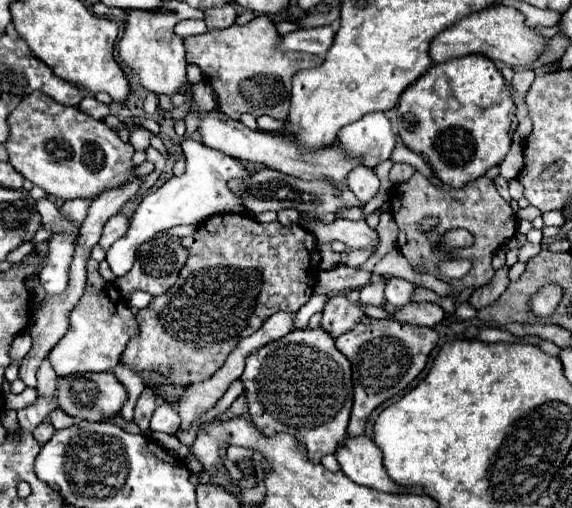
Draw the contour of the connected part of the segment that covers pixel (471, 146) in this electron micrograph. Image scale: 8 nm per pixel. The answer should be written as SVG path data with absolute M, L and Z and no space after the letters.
M465 55L449 63L433 65L421 79L417 79L403 95L397 107L397 133L405 147L421 155L431 165L437 179L461 189L467 183L483 177L491 167L499 165L511 147L511 127L515 119L515 103L505 91L505 79L495 63L479 57Z

